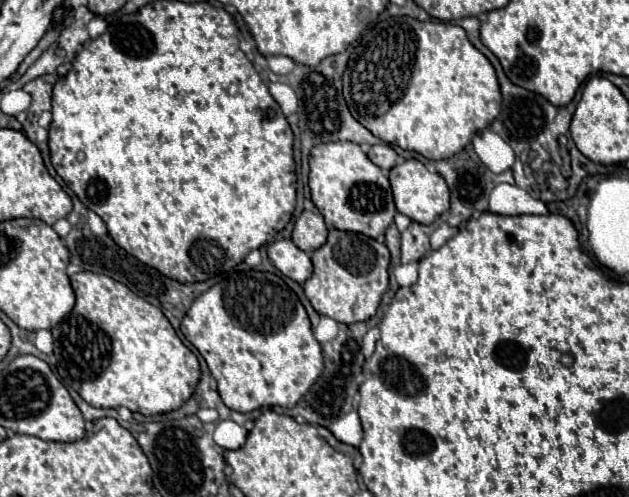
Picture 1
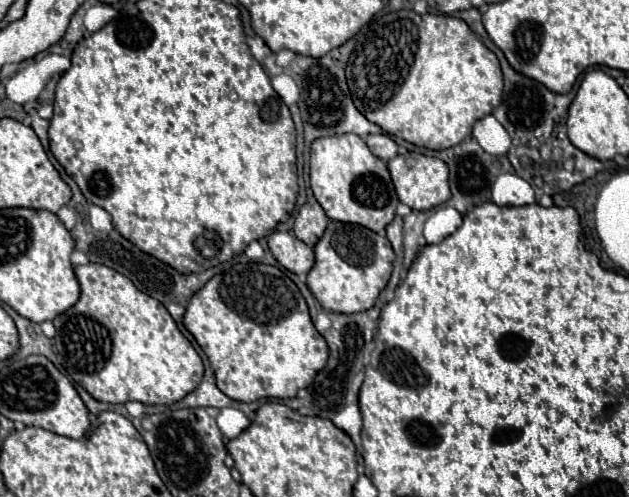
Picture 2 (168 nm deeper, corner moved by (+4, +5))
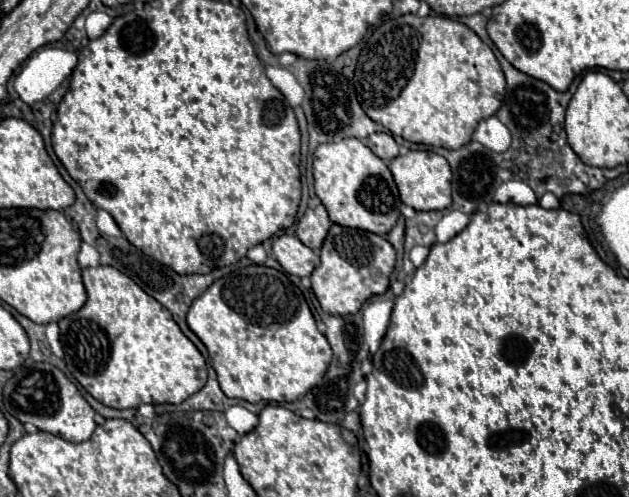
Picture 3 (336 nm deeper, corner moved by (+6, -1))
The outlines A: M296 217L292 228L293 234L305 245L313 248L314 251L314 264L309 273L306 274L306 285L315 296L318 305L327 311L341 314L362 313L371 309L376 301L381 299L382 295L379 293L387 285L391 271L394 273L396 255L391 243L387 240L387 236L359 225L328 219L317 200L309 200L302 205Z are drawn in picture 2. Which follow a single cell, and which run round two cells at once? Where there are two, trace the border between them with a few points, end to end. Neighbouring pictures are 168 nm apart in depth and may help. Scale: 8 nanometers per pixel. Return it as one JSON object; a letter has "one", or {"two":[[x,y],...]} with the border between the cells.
{"A":{"two":[[330,220],[322,234],[313,248]]}}

